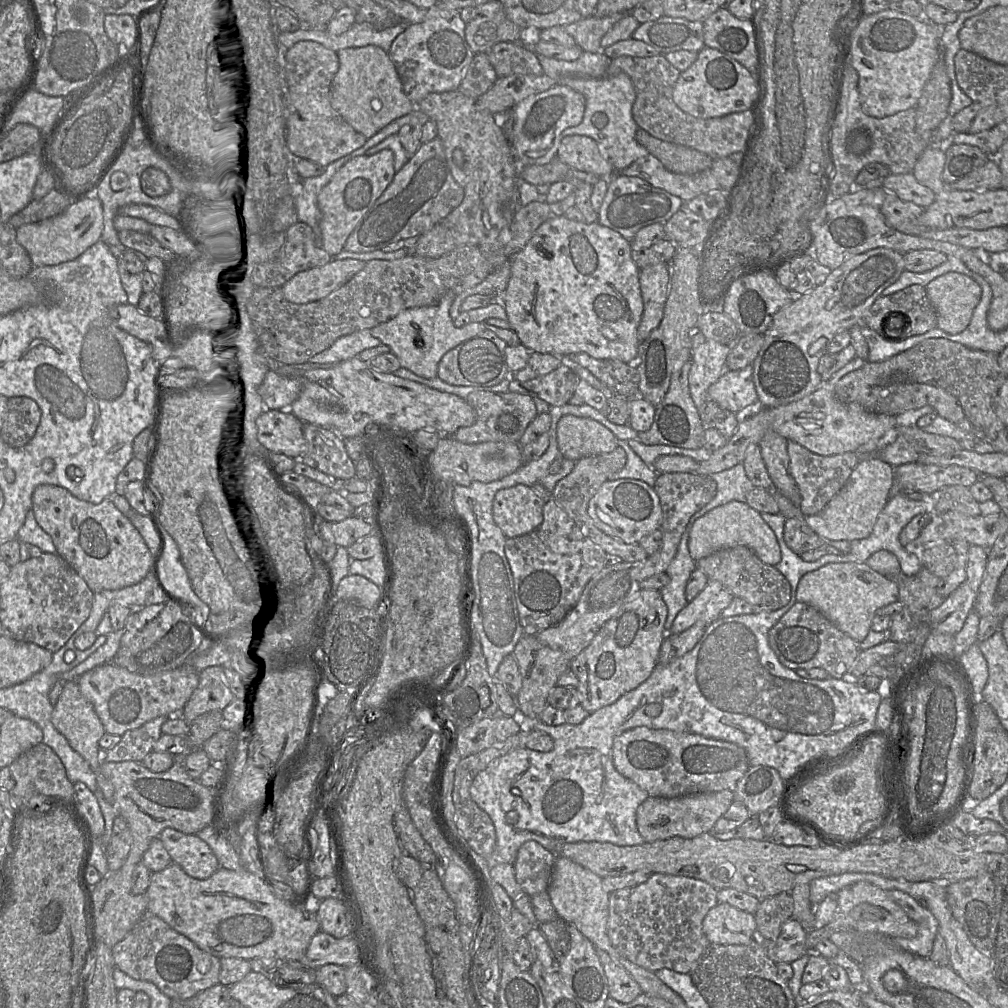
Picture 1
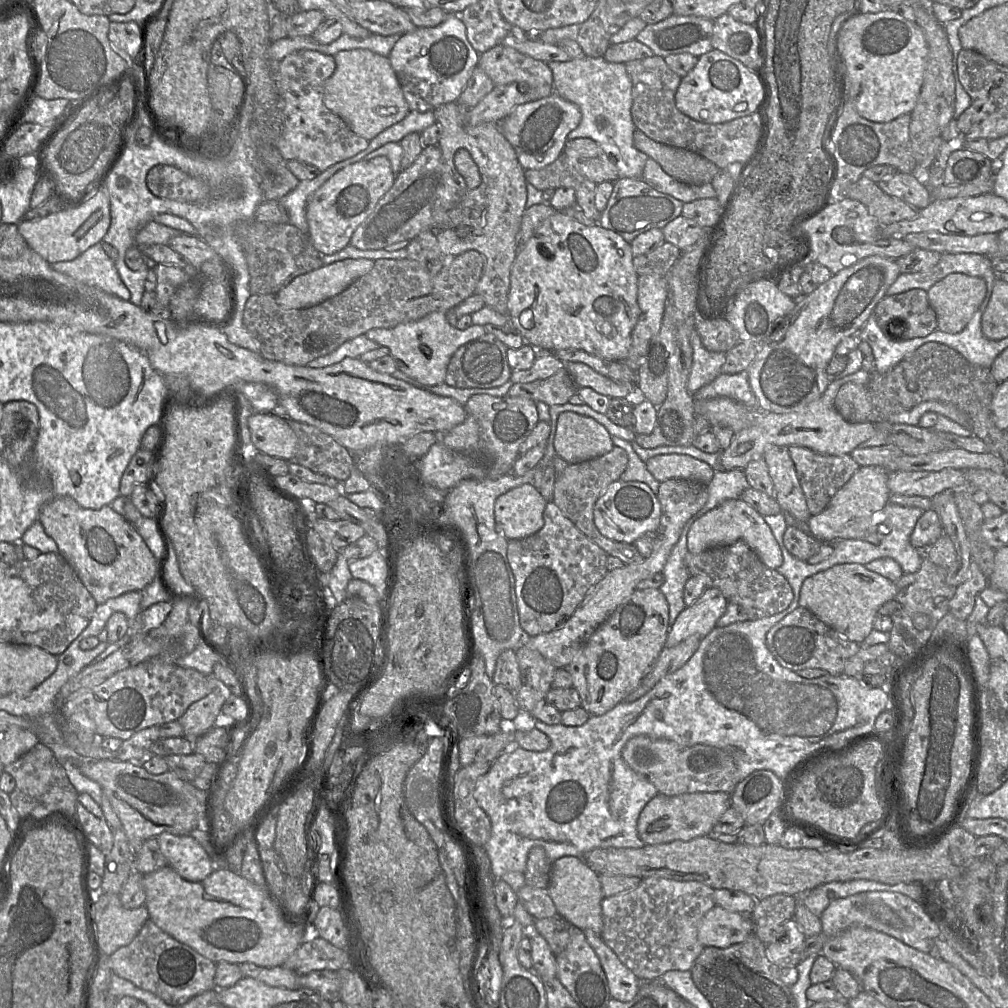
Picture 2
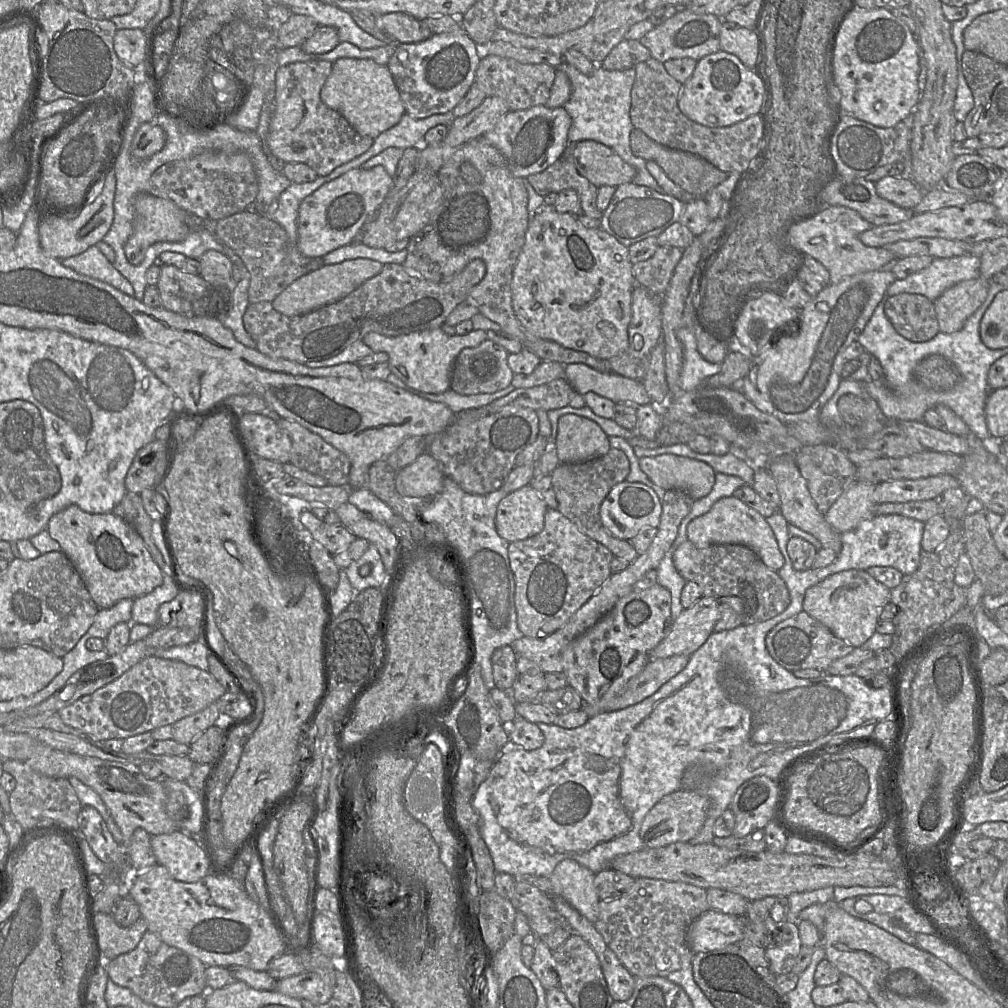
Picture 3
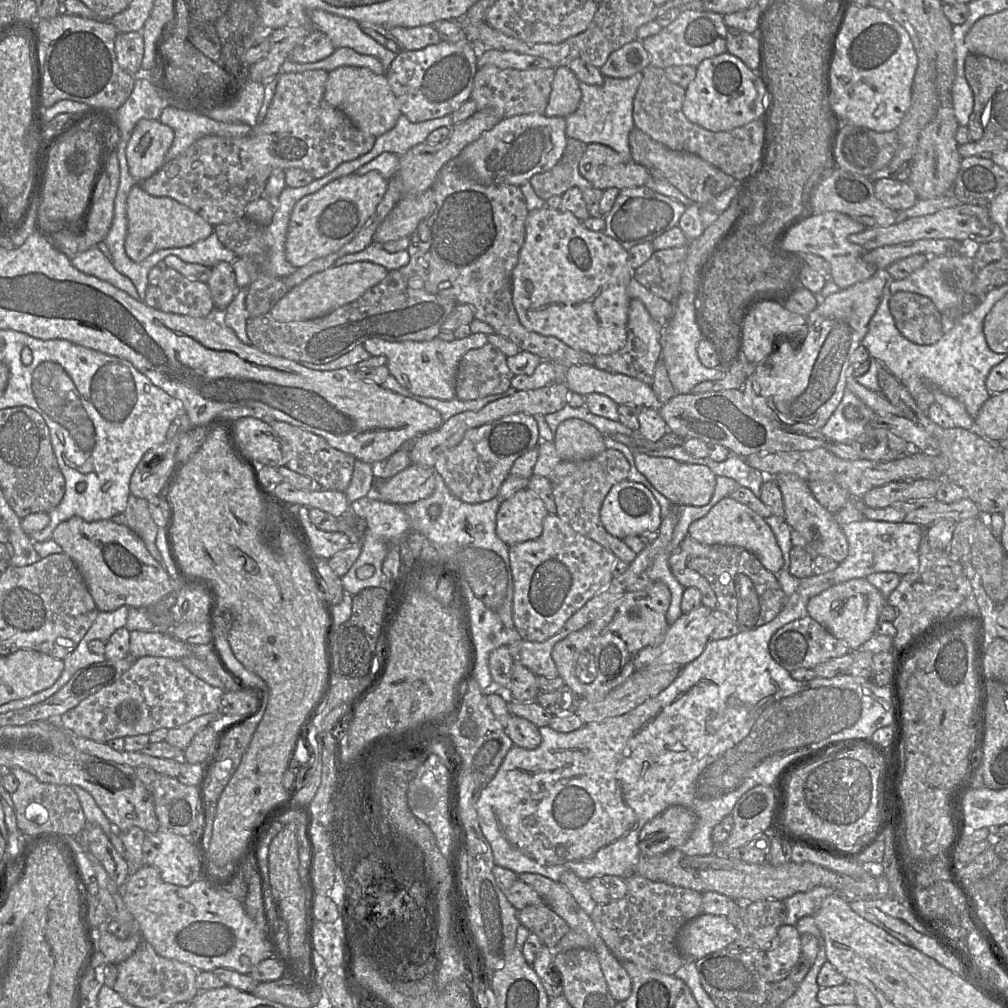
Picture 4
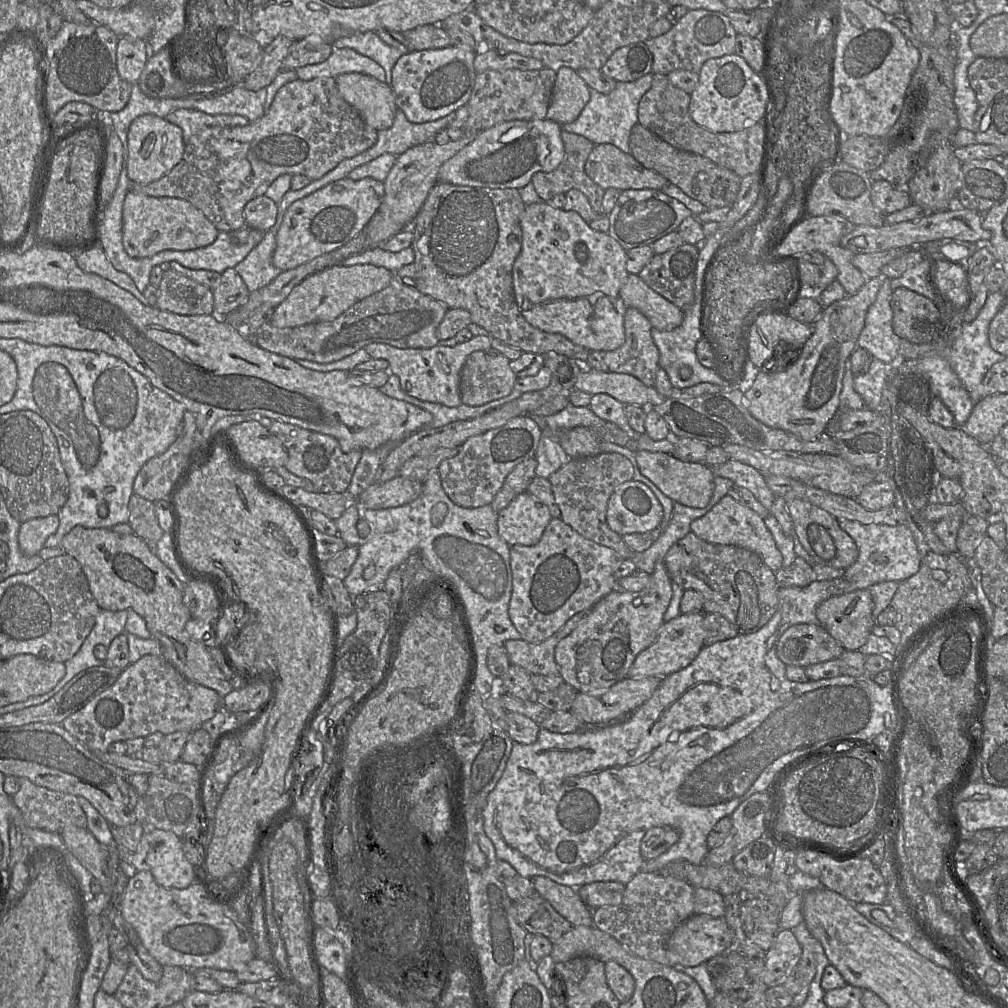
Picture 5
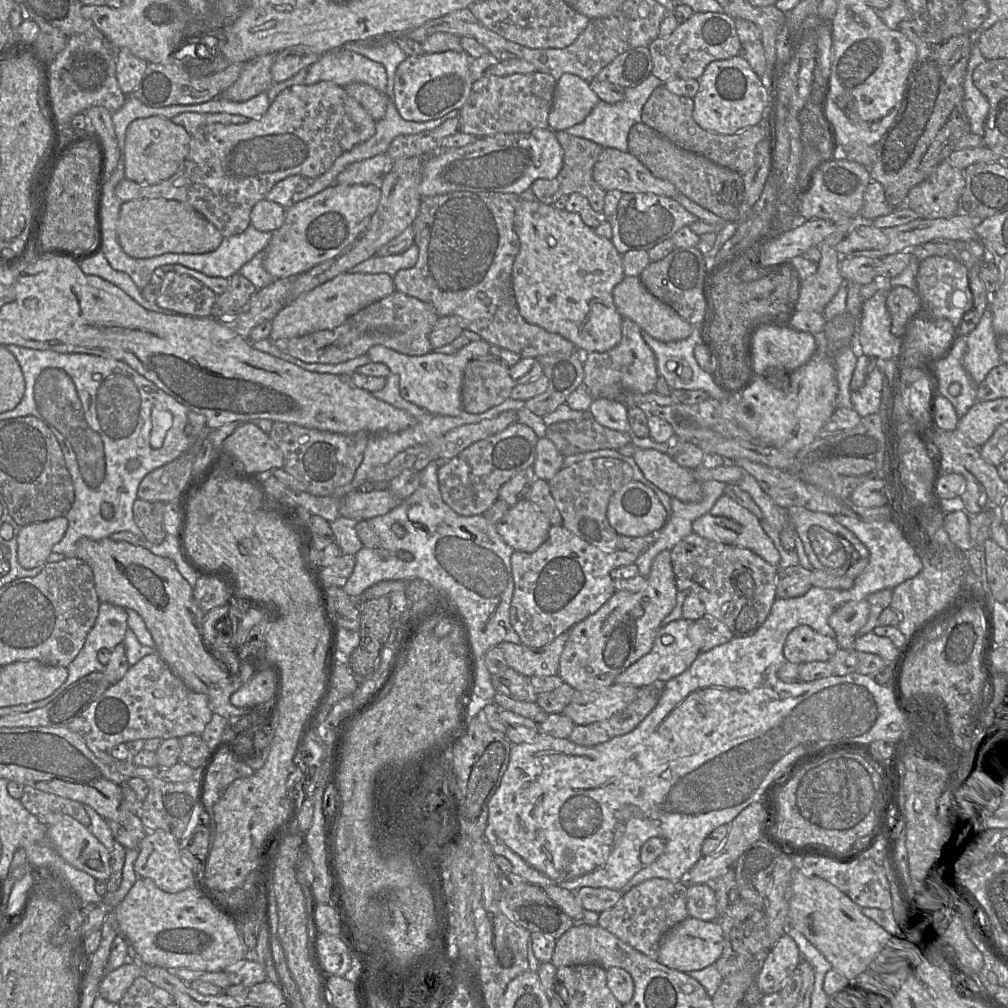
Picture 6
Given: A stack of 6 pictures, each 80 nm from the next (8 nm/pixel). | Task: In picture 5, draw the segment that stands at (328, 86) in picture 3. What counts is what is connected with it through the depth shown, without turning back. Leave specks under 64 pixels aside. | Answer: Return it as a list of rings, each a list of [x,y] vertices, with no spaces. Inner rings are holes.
[[[344,73],[335,78],[341,97],[354,107],[376,131],[392,126],[398,110],[392,88],[384,81],[361,73]]]

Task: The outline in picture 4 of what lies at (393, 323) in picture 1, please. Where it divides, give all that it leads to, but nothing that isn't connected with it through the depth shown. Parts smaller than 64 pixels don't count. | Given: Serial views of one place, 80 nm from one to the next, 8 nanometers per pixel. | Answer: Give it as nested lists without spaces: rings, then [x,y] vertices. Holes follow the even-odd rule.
[[[476,333],[463,339],[444,341],[436,337],[429,341],[390,342],[382,339],[369,339],[363,344],[372,356],[386,356],[391,375],[413,394],[451,400],[456,397],[455,378],[460,360],[466,352],[481,348],[488,343],[486,334]]]

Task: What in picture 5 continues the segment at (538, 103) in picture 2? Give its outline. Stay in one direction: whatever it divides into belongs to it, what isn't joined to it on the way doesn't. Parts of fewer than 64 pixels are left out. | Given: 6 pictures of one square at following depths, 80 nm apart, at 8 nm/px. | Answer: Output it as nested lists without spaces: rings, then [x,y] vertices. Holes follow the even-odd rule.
[[[512,120],[500,123],[477,133],[474,139],[441,166],[437,181],[458,186],[488,189],[522,189],[531,182],[538,172],[549,173],[555,170],[564,158],[564,144],[561,139],[563,125],[548,120]]]

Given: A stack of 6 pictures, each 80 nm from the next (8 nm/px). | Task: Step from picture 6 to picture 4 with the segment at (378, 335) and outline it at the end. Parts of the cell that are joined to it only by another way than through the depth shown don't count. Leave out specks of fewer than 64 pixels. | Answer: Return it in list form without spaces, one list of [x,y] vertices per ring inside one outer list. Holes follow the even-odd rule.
[[[391,270],[379,284],[368,289],[355,301],[329,314],[304,321],[280,322],[271,313],[249,317],[246,331],[253,346],[263,352],[296,362],[324,364],[350,352],[369,339],[390,342],[429,341],[439,336],[441,326],[457,303],[447,297],[414,288],[399,272]]]

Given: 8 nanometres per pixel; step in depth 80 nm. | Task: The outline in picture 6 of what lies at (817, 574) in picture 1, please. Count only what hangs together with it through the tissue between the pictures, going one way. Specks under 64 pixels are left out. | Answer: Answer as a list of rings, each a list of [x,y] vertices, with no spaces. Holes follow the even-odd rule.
[[[867,599],[848,601],[836,609],[828,618],[828,623],[835,631],[838,646],[845,650],[854,650],[855,640],[859,630],[866,624],[870,612]]]

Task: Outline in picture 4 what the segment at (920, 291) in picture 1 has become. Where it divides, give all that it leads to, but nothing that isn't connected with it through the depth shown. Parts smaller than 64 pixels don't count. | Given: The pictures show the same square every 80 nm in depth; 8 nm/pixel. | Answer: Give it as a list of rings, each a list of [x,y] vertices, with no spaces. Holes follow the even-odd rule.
[[[898,291],[890,298],[889,309],[898,331],[915,344],[934,344],[945,332],[945,317],[926,296]]]

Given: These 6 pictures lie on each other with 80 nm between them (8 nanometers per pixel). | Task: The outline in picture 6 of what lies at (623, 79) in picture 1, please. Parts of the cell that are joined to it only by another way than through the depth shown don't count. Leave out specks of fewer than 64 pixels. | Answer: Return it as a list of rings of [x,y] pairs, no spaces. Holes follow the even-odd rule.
[[[650,74],[635,87],[624,89],[624,99],[615,104],[599,101],[589,115],[579,124],[565,130],[567,134],[588,139],[602,148],[615,148],[621,152],[628,151],[628,133],[630,128],[641,122],[641,110],[651,93],[663,82]]]

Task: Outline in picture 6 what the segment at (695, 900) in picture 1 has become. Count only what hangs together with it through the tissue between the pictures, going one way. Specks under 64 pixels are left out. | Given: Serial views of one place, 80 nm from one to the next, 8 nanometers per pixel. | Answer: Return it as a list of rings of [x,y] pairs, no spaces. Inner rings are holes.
[[[661,878],[646,880],[623,894],[619,902],[599,914],[598,925],[626,942],[652,960],[658,960],[662,937],[675,925],[685,920],[688,884]]]

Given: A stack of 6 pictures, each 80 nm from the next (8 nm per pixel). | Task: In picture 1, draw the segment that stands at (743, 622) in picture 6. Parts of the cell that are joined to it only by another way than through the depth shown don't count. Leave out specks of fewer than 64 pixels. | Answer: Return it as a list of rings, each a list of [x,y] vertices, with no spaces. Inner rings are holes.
[[[734,546],[715,551],[696,561],[696,567],[703,571],[709,580],[719,581],[734,597],[742,598],[754,607],[754,612],[774,611],[787,605],[791,598],[791,586],[785,576],[775,566],[765,564],[746,546]]]

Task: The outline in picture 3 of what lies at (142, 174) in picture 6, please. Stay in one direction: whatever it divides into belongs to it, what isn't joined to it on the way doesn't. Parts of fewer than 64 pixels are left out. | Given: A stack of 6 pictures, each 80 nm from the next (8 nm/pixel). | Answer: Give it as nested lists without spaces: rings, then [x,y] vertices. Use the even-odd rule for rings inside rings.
[[[144,123],[136,131],[131,143],[131,158],[141,163],[161,151],[166,143],[166,134],[156,123]]]

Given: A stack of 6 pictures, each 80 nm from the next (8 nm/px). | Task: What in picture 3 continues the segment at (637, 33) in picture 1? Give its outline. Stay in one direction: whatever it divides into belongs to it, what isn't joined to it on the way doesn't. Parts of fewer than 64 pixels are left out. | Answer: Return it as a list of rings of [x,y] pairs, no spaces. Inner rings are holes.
[[[680,8],[676,14],[655,26],[639,41],[651,53],[651,57],[664,63],[670,59],[692,58],[696,61],[706,55],[718,52],[721,20],[712,14],[696,14],[687,8]]]

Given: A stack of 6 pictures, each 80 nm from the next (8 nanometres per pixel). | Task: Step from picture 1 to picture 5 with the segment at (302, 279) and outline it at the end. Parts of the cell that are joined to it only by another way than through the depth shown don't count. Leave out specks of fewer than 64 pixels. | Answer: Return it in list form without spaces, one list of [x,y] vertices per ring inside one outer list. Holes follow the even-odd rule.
[[[337,264],[304,279],[273,312],[271,323],[278,328],[297,327],[336,319],[358,301],[386,288],[393,274],[373,265]]]

